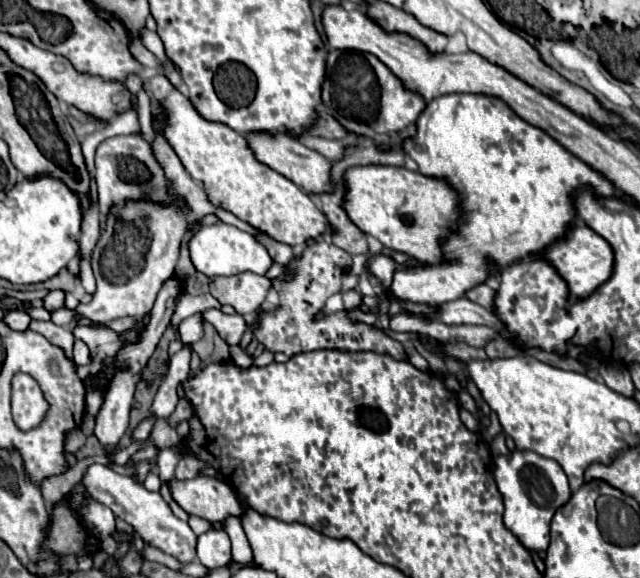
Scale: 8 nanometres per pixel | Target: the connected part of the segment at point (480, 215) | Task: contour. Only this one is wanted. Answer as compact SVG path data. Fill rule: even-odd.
M445 94L427 102L427 108L415 122L417 132L411 138L403 140L403 150L409 158L419 164L419 172L425 176L445 178L461 196L465 216L457 234L443 242L445 264L409 268L403 266L395 272L391 292L401 300L413 300L421 304L443 304L449 300L461 298L469 288L481 284L489 278L487 260L495 260L499 266L507 266L519 258L541 252L545 246L565 236L565 230L575 220L573 208L573 190L581 186L591 186L597 196L615 196L619 194L609 180L601 180L597 172L585 168L581 160L573 160L561 144L549 140L545 132L537 132L525 120L517 120L501 100L489 100L489 96L473 94Z

